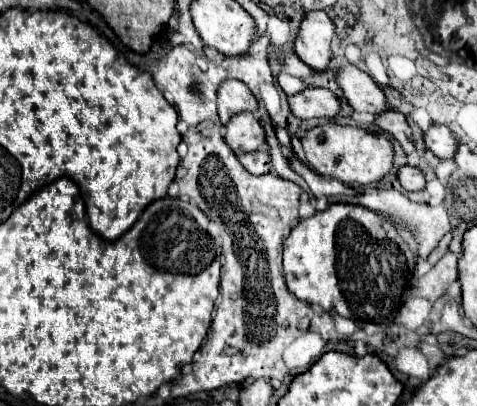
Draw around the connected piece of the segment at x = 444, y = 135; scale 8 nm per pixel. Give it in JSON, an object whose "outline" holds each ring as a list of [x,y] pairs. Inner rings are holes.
{"outline":[[[435,124],[429,132],[425,132],[425,144],[441,160],[453,160],[459,146],[455,136],[449,132],[449,128],[439,124]]]}

